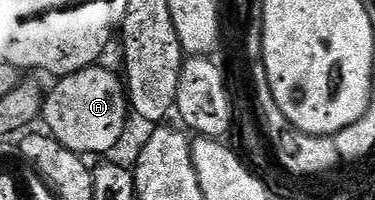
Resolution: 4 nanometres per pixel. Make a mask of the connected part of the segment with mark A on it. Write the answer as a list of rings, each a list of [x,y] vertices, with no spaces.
[[[83,68],[69,76],[59,77],[50,88],[44,103],[43,119],[48,119],[51,135],[63,142],[72,152],[108,152],[120,144],[128,128],[130,95],[125,81],[108,68]]]

